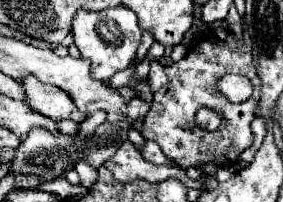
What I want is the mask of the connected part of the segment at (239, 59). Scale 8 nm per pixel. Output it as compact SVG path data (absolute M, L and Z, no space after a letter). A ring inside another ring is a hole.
M231 36L225 42L219 38L203 40L183 60L171 64L167 68L167 74L171 82L153 94L151 108L143 120L143 138L157 142L165 156L169 156L169 160L181 168L201 168L207 162L213 162L217 166L237 162L239 154L253 142L251 120L255 118L257 96L261 92L261 80L257 80L257 70L253 68L249 36L245 36L245 40ZM225 74L241 74L249 78L253 84L253 96L241 104L229 102L217 88L217 80ZM199 108L211 108L223 118L221 126L215 132L197 126L195 114Z

